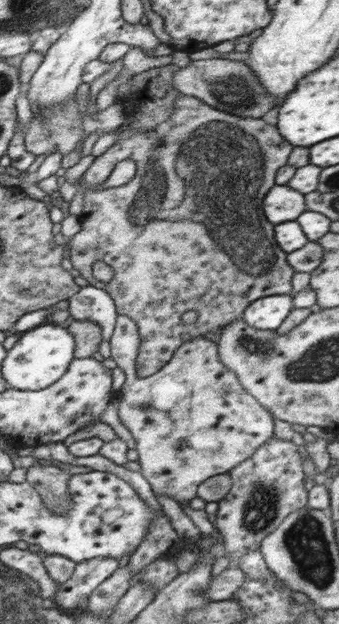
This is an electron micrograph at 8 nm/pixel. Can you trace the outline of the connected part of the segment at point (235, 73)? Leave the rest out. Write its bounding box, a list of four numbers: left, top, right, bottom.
[171,57,272,119]

